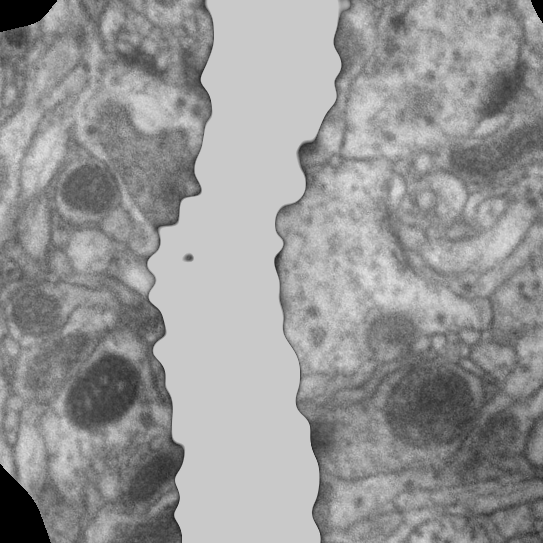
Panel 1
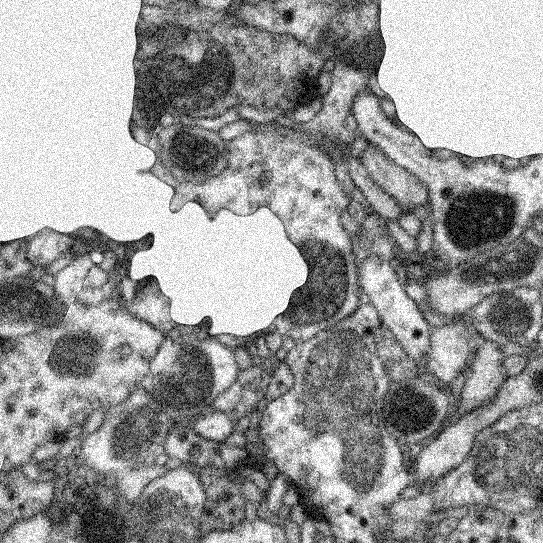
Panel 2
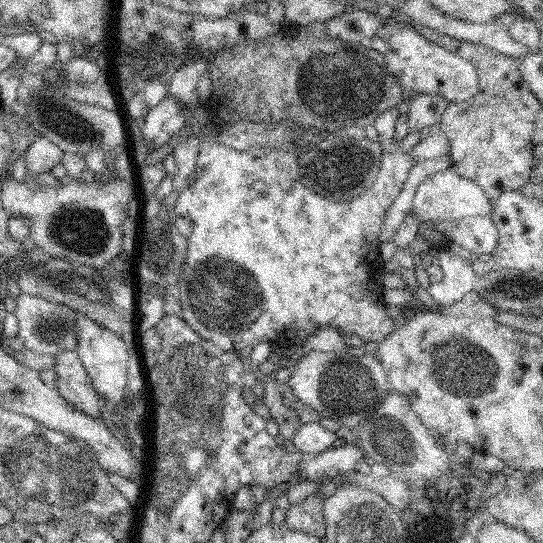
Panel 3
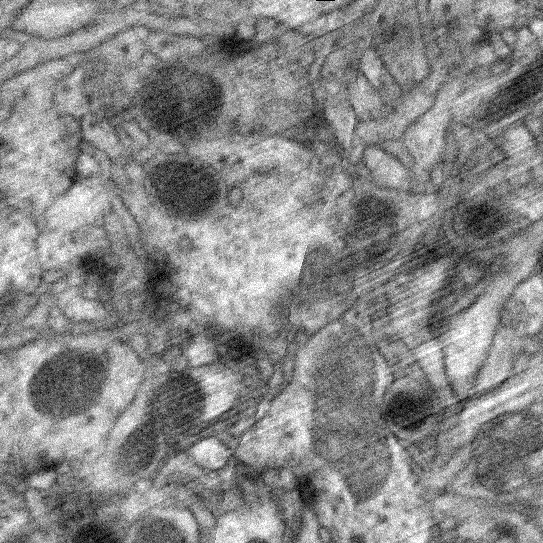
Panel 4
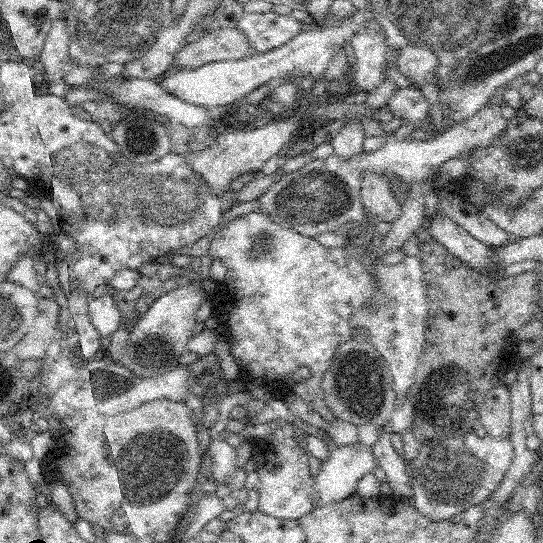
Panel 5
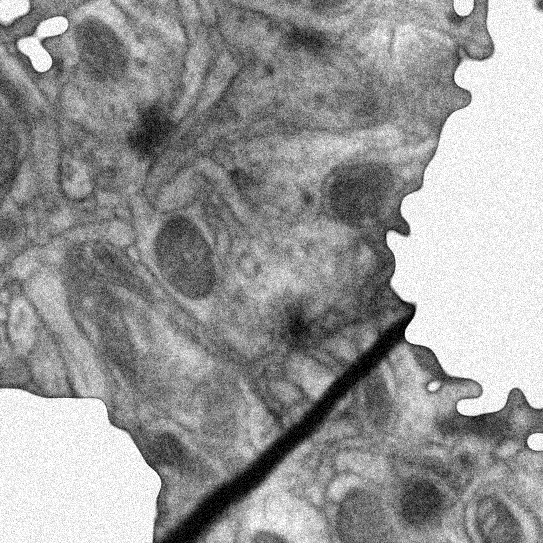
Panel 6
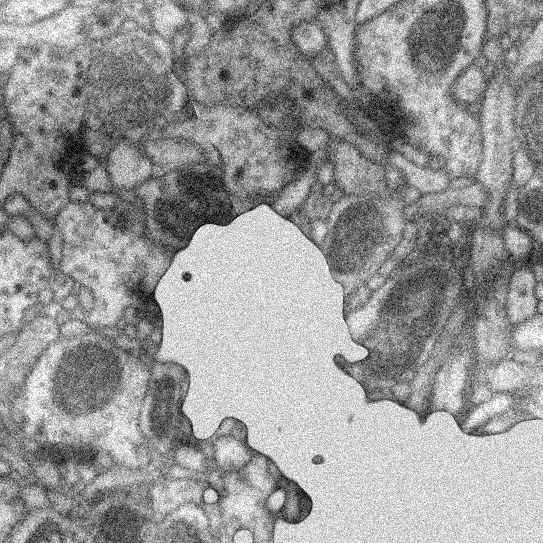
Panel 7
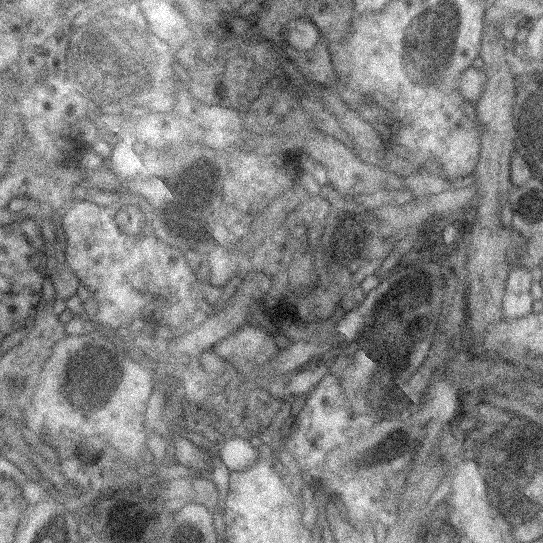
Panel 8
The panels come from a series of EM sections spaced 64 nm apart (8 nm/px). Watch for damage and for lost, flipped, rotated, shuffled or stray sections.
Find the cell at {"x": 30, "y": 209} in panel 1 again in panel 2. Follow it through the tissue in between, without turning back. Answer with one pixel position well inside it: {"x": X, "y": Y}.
{"x": 486, "y": 377}

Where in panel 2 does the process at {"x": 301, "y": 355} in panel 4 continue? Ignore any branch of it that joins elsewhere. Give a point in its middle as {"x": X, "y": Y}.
{"x": 329, "y": 435}

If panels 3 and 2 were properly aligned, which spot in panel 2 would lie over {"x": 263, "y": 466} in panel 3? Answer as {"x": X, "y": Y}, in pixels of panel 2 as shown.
{"x": 265, "y": 454}

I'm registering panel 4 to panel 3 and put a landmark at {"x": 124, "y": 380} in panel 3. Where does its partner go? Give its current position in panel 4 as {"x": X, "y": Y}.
{"x": 443, "y": 363}

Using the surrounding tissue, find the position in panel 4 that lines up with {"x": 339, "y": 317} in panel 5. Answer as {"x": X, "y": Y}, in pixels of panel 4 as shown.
{"x": 246, "y": 221}

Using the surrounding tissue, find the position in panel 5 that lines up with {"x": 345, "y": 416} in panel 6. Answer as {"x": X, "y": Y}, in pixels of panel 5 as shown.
{"x": 100, "y": 350}

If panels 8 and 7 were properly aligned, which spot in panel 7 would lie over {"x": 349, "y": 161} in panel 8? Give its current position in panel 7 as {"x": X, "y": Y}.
{"x": 353, "y": 159}

